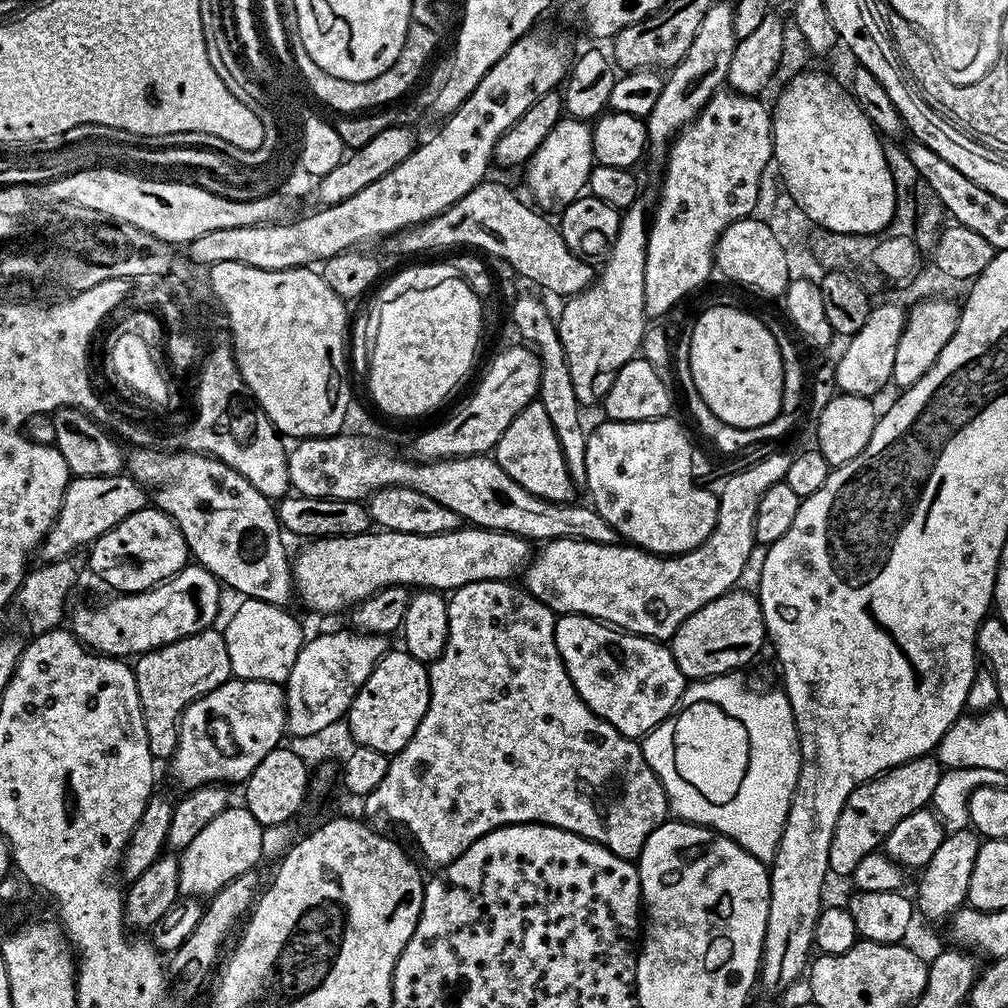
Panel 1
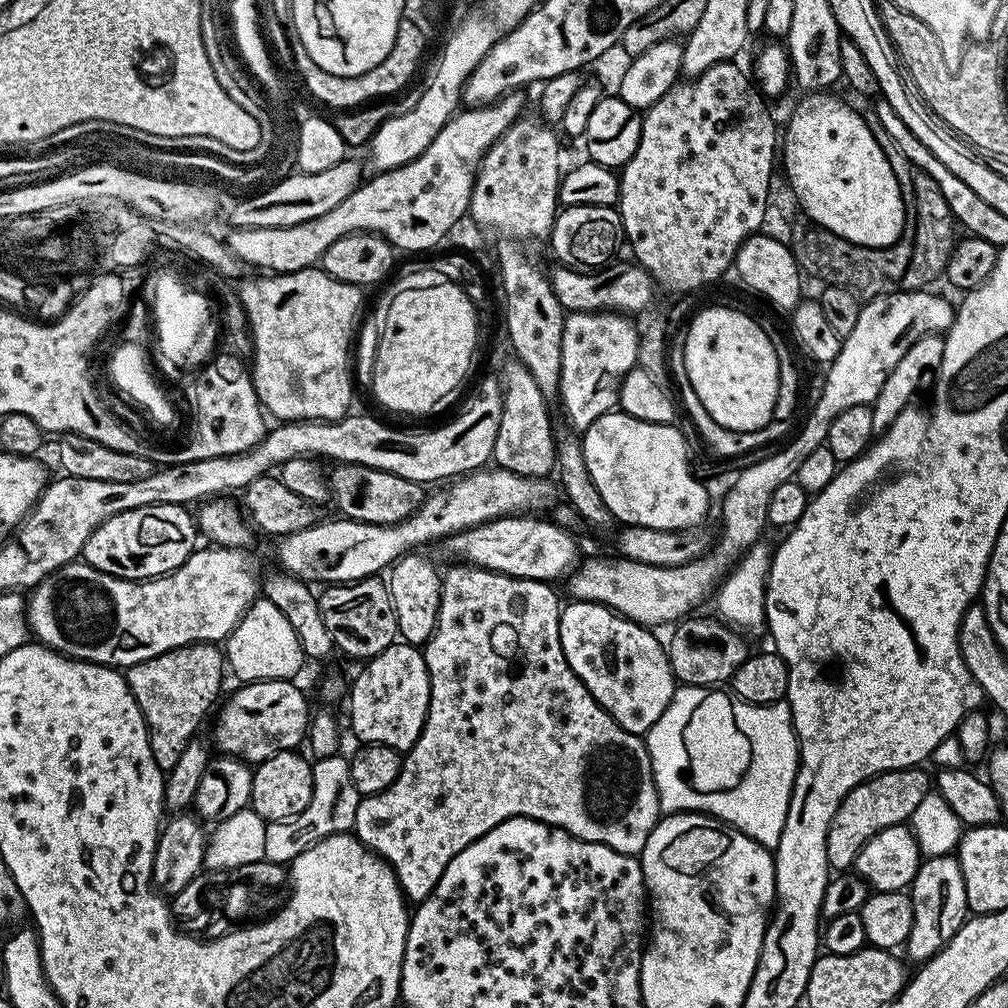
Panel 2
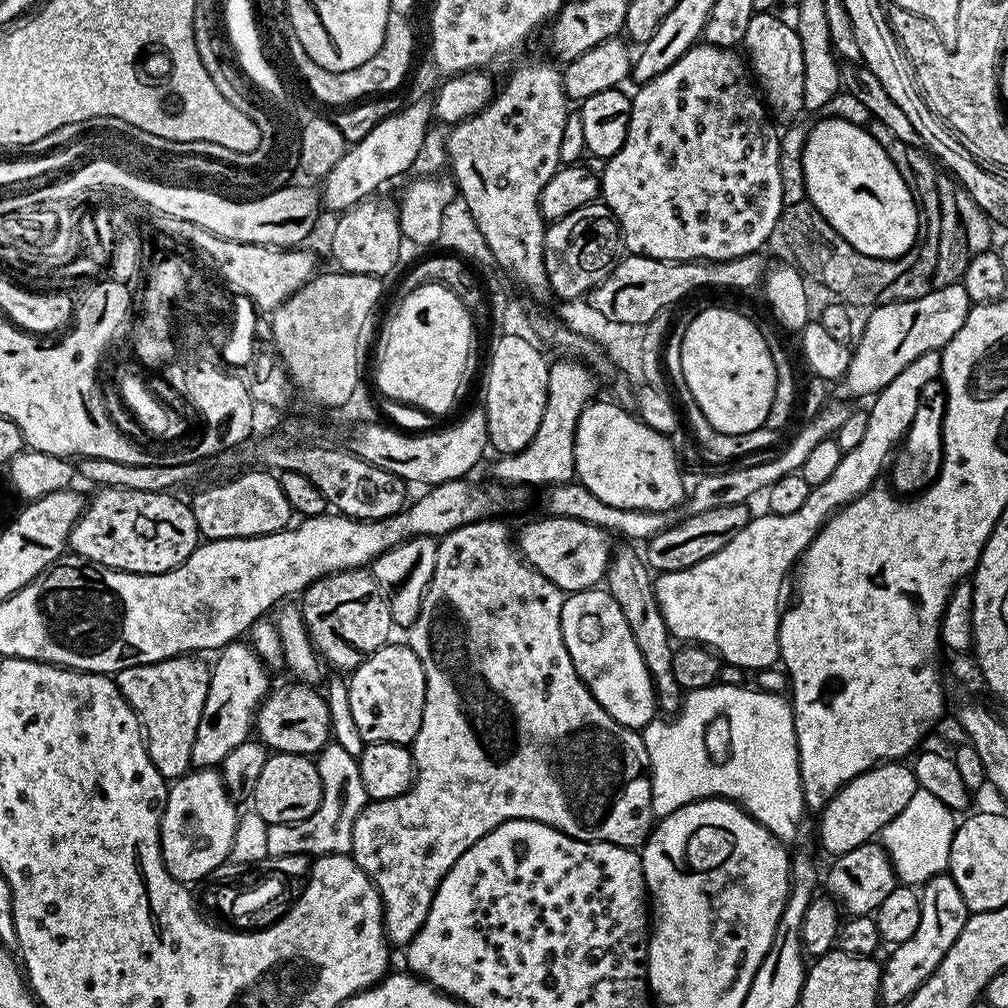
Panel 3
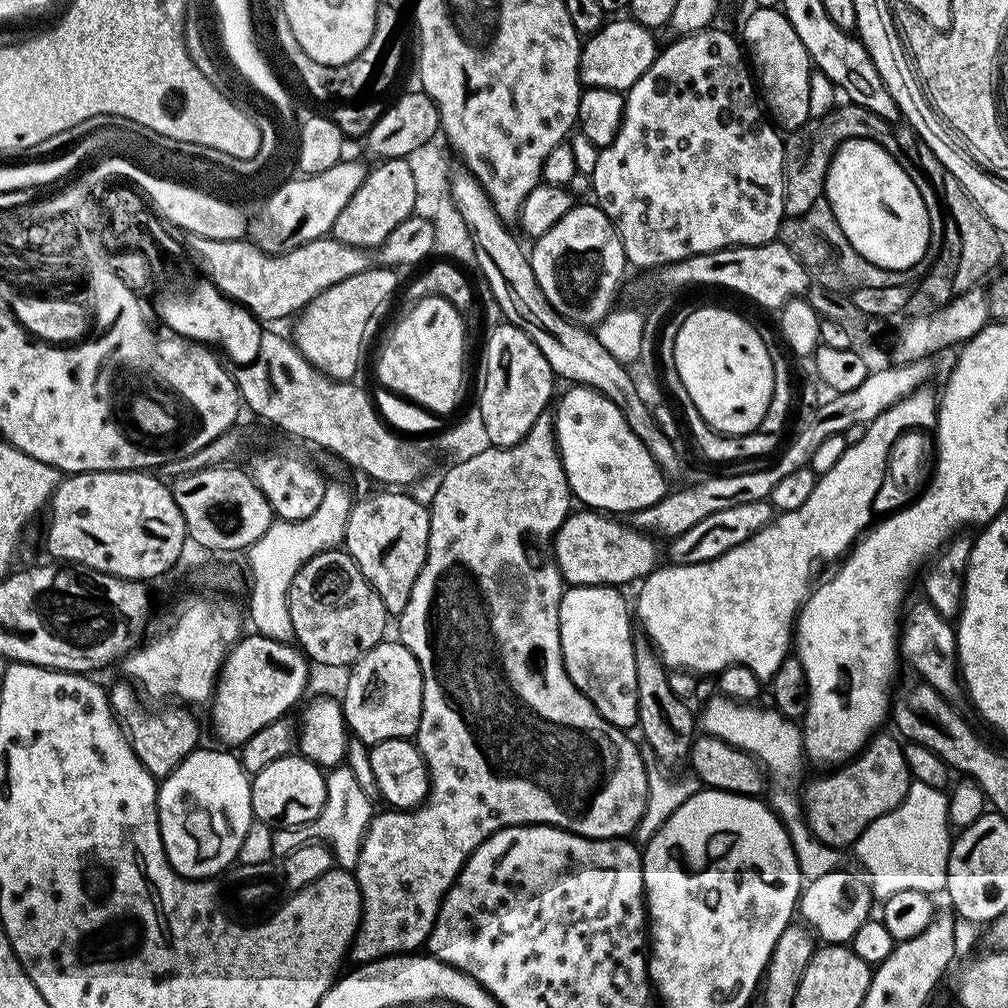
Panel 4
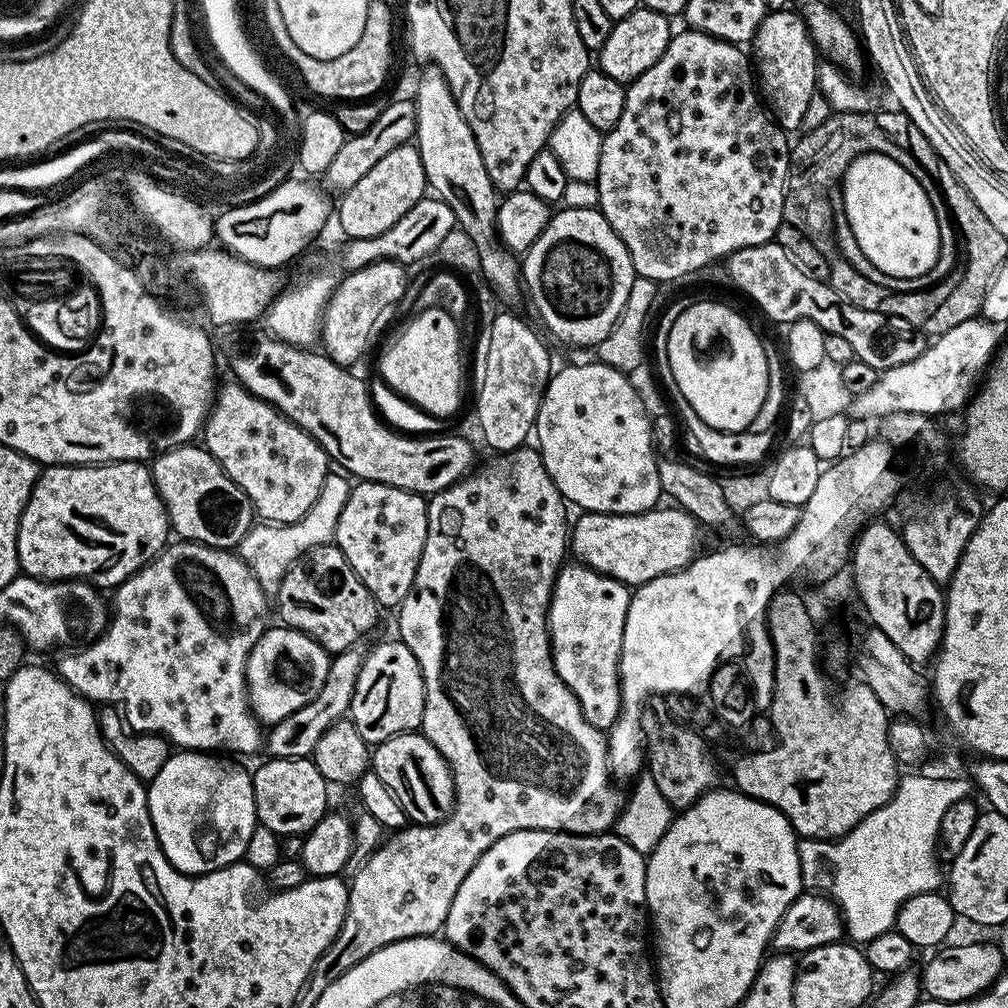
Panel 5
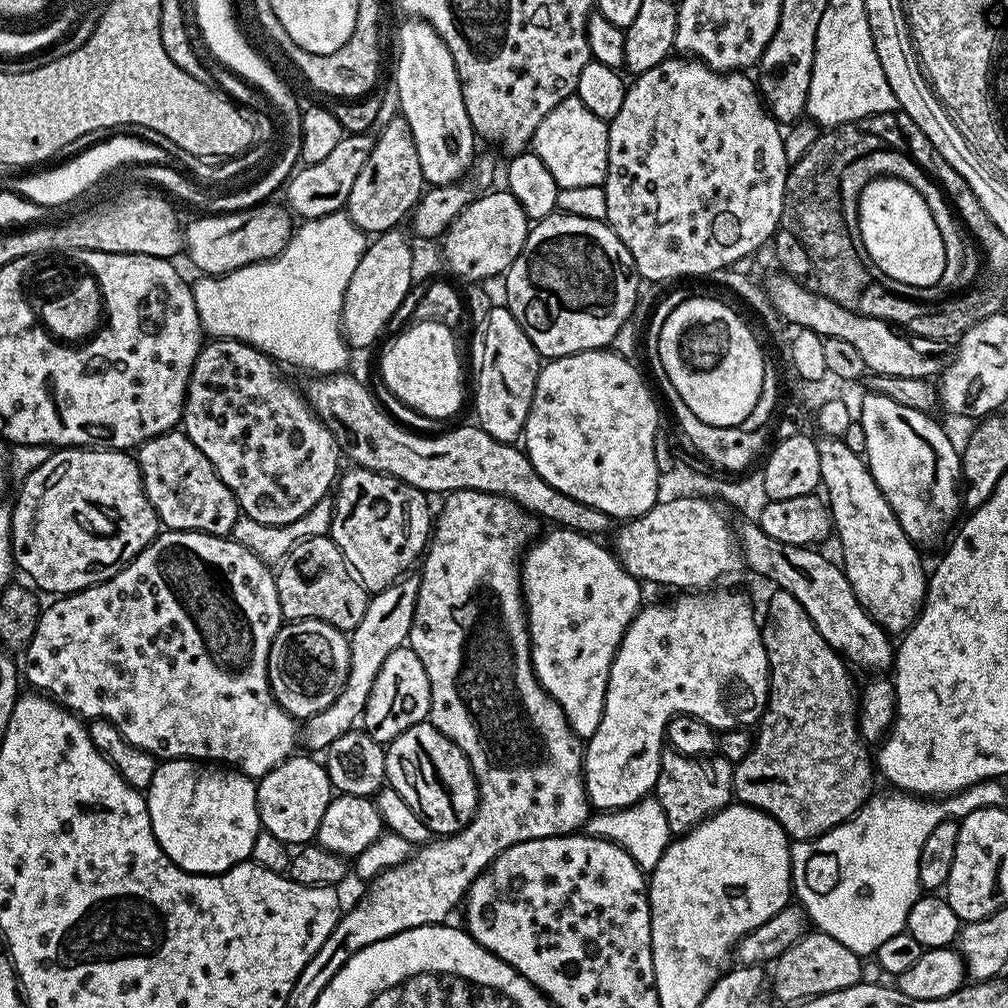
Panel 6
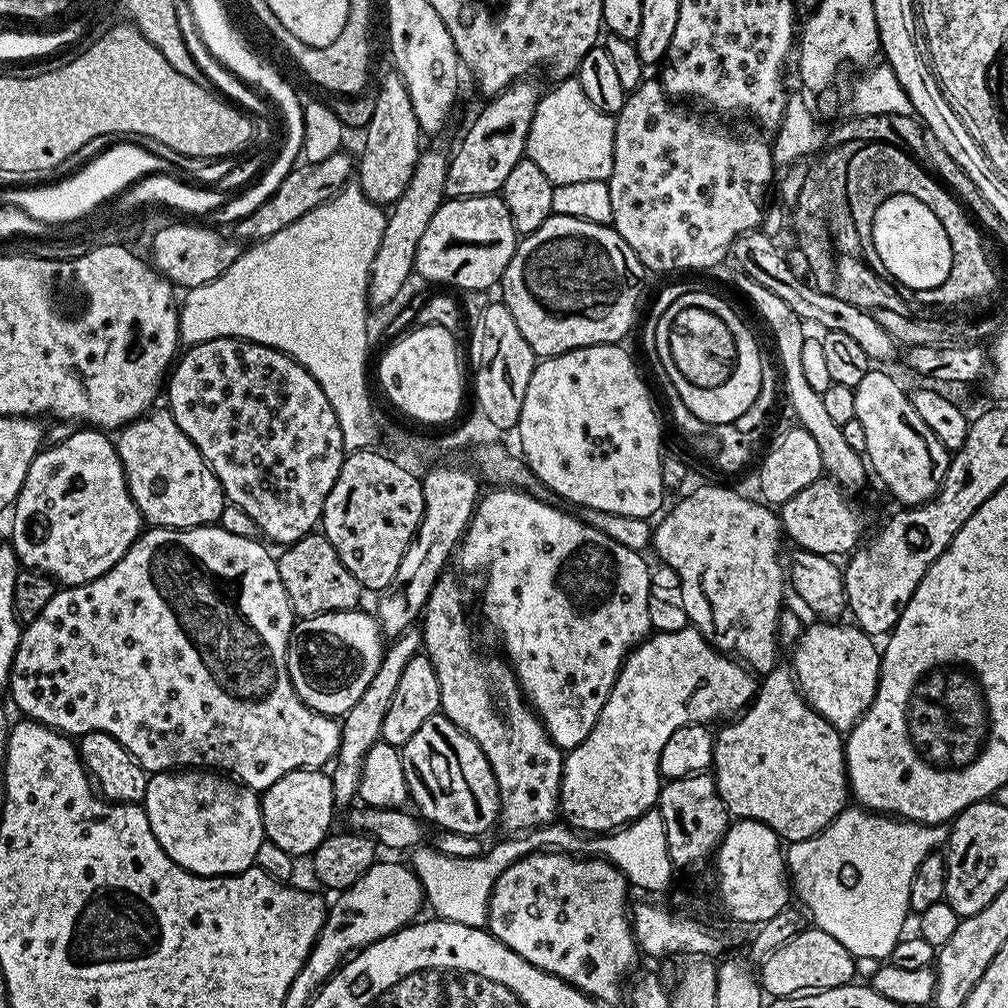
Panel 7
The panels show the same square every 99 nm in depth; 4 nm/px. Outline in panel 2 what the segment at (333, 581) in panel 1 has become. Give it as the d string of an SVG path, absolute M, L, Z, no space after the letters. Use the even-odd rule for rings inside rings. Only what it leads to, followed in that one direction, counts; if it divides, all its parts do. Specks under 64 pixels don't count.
M513 514L511 516L499 516L497 520L487 520L485 524L479 524L473 528L467 528L461 532L455 532L453 536L445 536L442 541L442 547L444 547L444 552L448 556L453 556L453 561L463 562L466 564L471 564L473 568L485 568L491 572L501 572L507 576L517 576L523 580L542 580L545 582L556 582L556 579L561 576L561 578L567 577L571 573L574 565L577 563L578 555L576 556L576 540L571 531L566 528L559 528L556 523L551 522L549 519L546 520L535 520L535 515L532 514Z

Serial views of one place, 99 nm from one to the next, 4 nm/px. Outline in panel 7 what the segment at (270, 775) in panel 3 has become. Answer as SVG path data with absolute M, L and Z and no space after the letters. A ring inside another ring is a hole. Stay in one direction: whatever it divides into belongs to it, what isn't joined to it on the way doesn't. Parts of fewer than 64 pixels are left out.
M296 768L278 778L274 786L263 789L260 799L264 834L274 846L282 846L293 858L311 857L312 851L330 834L332 811L338 808L327 771L315 768Z

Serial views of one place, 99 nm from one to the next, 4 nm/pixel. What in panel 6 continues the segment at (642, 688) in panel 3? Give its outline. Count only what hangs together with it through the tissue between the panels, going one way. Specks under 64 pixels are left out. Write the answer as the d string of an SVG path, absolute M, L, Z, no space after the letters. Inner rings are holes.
M569 528L548 531L522 556L532 669L542 687L562 706L572 733L587 738L602 722L610 666L630 622L642 607L642 584L620 565L611 547L600 545L599 539Z

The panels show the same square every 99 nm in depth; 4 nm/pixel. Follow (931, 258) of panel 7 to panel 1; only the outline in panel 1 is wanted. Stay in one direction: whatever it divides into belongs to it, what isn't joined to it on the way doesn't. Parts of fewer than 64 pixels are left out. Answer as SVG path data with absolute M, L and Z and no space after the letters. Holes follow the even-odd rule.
M805 70L798 72L795 76L787 77L786 83L788 85L781 90L780 97L776 100L776 105L771 105L770 108L772 118L772 154L774 162L782 170L782 178L786 182L790 194L794 194L794 202L798 202L798 206L800 209L803 209L808 220L813 225L819 226L823 231L845 232L850 235L866 236L881 233L891 222L892 215L895 213L895 186L894 178L890 174L890 167L886 164L886 158L884 157L885 145L882 143L876 127L868 121L866 114L858 106L858 102L852 96L851 91L847 87L839 85L827 71L811 72L811 70Z

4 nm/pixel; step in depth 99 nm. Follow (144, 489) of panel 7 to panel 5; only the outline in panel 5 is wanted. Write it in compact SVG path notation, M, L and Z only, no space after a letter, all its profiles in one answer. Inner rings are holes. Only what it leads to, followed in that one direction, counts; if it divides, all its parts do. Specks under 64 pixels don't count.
M189 442L181 448L160 453L150 464L152 481L168 512L171 531L179 539L211 548L235 549L252 529L252 503L244 491L224 473L207 448L196 446Z

